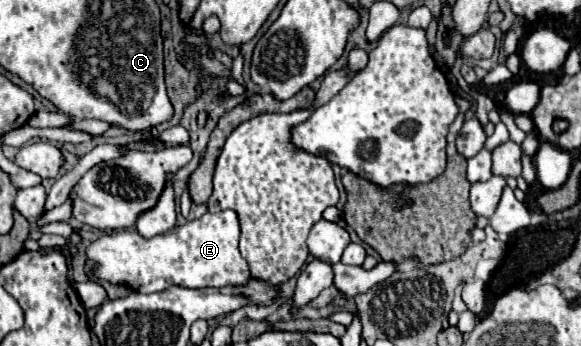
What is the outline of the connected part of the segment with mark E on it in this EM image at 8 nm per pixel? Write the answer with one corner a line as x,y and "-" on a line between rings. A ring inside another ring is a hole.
222,210
222,212
206,212
202,218
186,222
184,226
172,228
166,234
152,236
152,238
142,238
138,232
128,232
122,230
114,236
102,236
100,240
92,242
88,246
88,258
98,262
98,268
94,270
94,276
100,280
108,280
110,284
126,284
132,286
138,292
160,292
170,286
182,286
182,288
220,288
220,286
236,286
236,284
246,284
250,278
250,270
246,260
238,252
238,236
240,236
240,226
238,226
238,216
232,210

